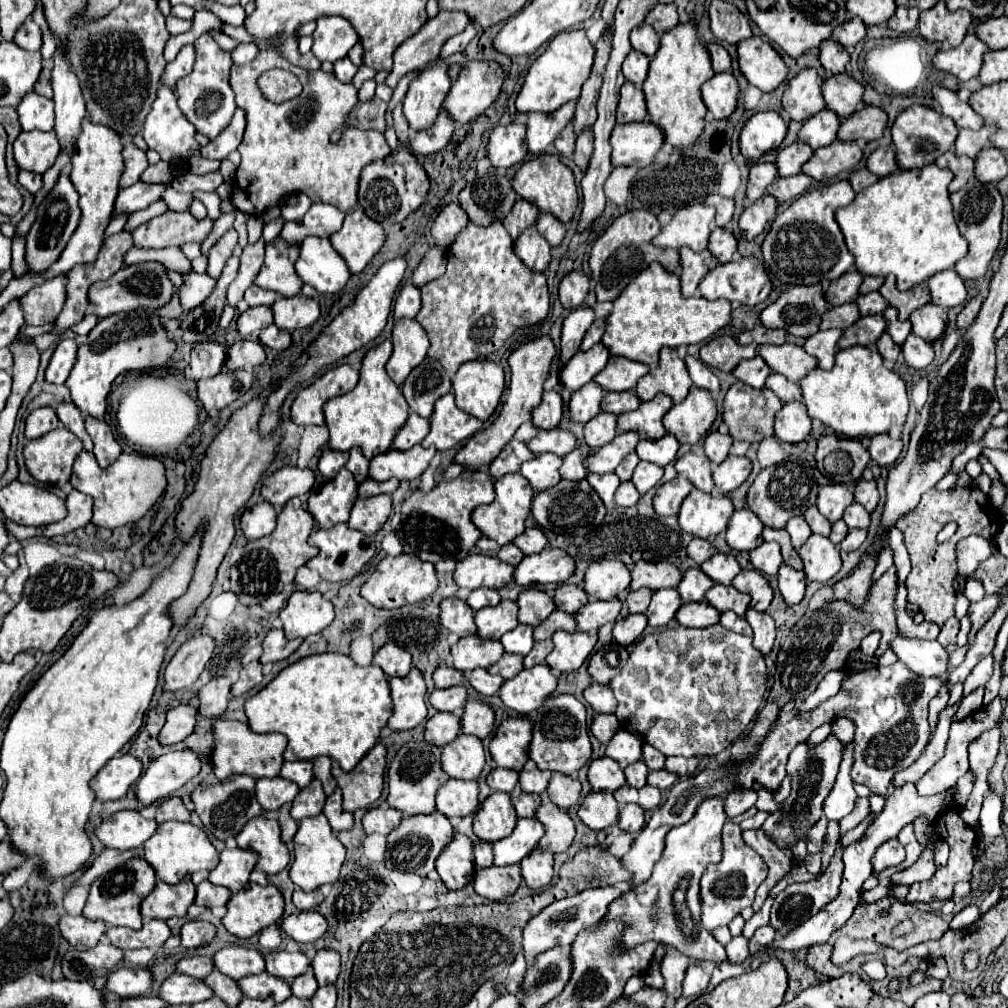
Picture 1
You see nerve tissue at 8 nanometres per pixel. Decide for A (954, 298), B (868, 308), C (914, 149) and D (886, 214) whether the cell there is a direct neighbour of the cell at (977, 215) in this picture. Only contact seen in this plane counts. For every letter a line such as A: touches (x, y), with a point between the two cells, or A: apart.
A: touches (958, 274)
B: apart
C: apart
D: touches (959, 230)

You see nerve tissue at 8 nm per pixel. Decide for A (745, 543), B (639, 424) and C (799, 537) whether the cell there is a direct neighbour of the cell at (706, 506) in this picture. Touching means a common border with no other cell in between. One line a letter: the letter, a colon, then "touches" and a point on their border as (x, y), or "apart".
A: touches (729, 521)
B: apart
C: apart

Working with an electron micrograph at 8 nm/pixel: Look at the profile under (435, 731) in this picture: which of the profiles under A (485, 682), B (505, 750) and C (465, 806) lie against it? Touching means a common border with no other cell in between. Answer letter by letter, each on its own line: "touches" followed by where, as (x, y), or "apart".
A: apart
B: apart
C: apart

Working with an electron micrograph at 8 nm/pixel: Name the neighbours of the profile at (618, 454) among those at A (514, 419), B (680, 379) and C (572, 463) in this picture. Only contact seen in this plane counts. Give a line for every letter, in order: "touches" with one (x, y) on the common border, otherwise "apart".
A: apart
B: apart
C: touches (585, 465)

